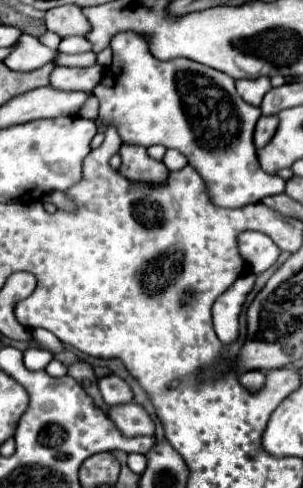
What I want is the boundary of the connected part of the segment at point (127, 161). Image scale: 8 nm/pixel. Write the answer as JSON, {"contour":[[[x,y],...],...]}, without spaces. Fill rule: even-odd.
{"contour":[[[121,145],[121,167],[119,171],[133,181],[161,183],[167,179],[167,167],[161,161],[155,161],[147,155],[147,149],[141,145]]]}

